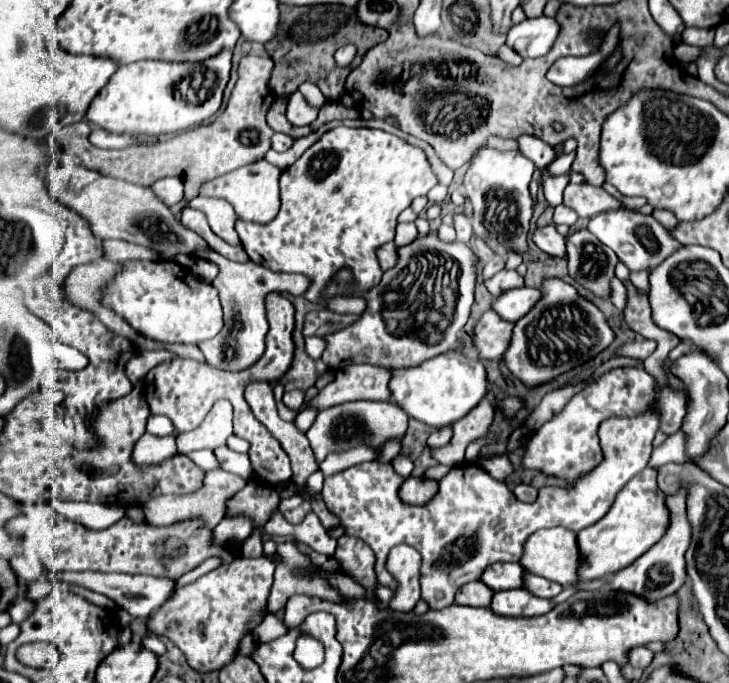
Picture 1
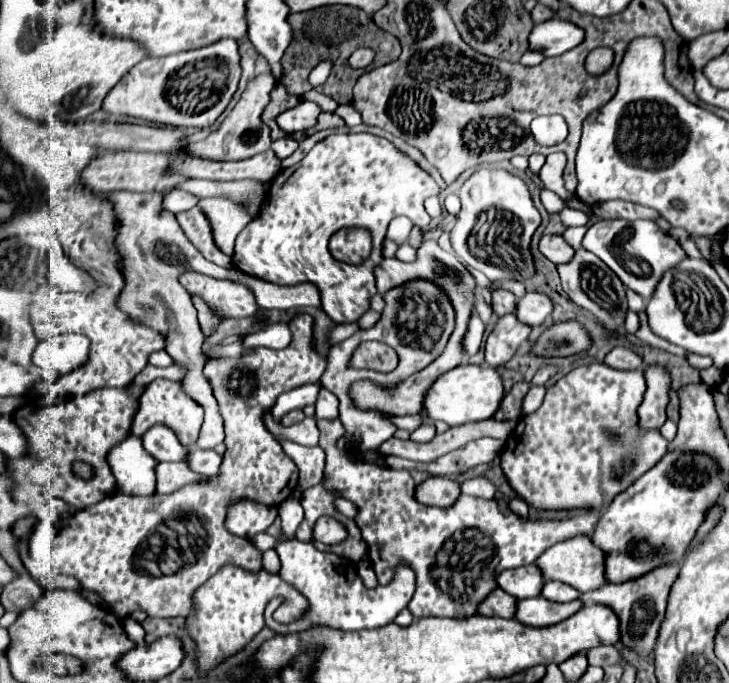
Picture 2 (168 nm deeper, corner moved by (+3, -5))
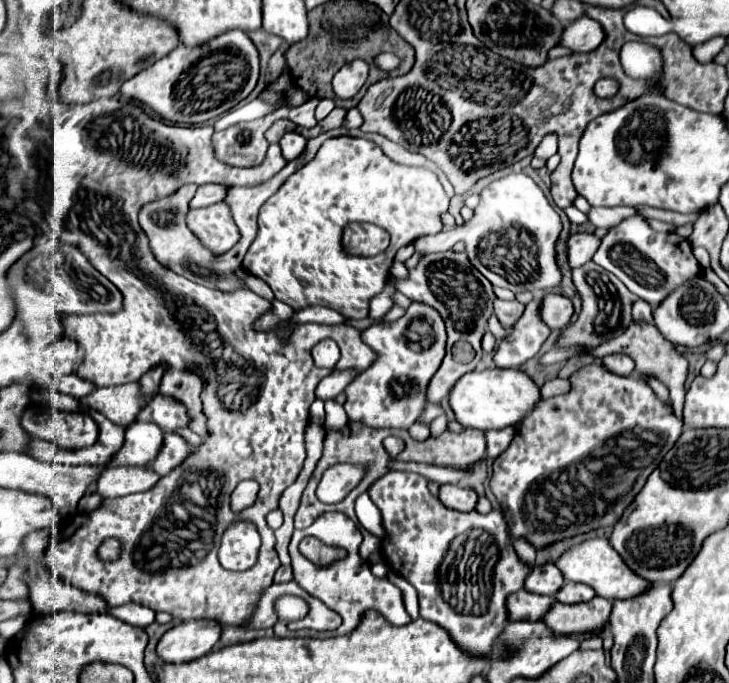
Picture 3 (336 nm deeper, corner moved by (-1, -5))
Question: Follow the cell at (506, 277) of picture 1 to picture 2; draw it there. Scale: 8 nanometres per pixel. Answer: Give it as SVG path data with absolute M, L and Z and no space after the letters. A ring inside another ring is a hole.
M494 290L492 292L492 310L496 316L504 316L504 314L510 314L510 312L516 312L516 304L518 304L518 298L508 292L508 290Z

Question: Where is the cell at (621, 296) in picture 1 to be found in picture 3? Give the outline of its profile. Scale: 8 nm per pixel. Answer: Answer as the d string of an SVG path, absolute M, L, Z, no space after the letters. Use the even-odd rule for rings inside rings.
M634 320L624 334L620 334L614 340L602 342L600 346L596 346L594 350L590 350L586 354L594 356L594 358L604 358L604 356L608 356L612 352L624 352L624 354L628 354L636 362L636 370L634 372L638 376L646 376L648 374L648 378L658 378L662 384L666 384L666 388L670 390L670 402L672 402L674 414L676 414L676 418L684 420L682 418L682 406L684 406L684 396L686 396L686 388L684 388L686 374L682 372L682 368L688 368L688 362L686 362L686 358L682 354L678 354L674 350L672 342L664 340L664 336L658 332L658 328L654 324L642 322L642 320L640 322Z

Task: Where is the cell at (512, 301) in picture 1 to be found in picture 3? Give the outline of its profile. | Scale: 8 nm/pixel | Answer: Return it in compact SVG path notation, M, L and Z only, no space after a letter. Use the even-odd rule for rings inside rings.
M546 294L540 302L540 318L548 328L564 328L574 314L572 302L562 294Z

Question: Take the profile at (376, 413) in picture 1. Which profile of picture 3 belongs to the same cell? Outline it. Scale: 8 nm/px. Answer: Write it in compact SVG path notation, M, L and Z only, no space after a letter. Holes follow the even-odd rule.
M426 404L426 408L424 408L424 412L420 414L420 418L416 420L416 422L420 422L420 424L430 424L436 416L440 416L444 410L440 408L440 406L432 406L432 404Z

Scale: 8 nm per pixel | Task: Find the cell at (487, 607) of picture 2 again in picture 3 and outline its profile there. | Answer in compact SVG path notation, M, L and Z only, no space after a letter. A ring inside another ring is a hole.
M518 590L516 594L510 594L506 600L506 610L508 610L508 620L540 620L548 606L554 602L554 596L536 596L526 590Z

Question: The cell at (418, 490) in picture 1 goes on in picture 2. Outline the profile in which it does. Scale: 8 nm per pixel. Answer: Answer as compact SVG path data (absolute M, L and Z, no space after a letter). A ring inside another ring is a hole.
M428 478L416 488L416 500L428 506L448 508L460 496L460 484L450 478Z

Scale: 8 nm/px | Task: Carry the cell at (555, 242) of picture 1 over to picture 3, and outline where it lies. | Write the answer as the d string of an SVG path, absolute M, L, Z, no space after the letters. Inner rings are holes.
M584 232L570 234L566 240L570 268L580 268L586 262L590 262L596 252L596 246L600 246L600 238L596 238L594 234L584 234Z

